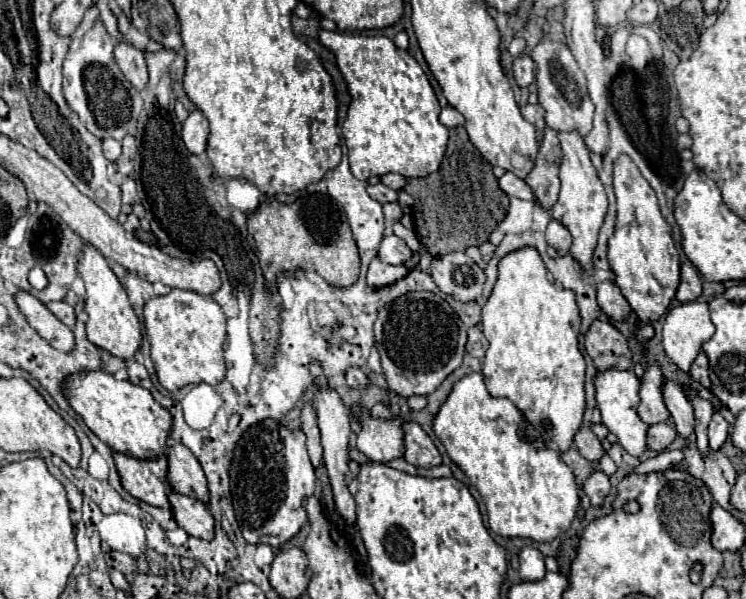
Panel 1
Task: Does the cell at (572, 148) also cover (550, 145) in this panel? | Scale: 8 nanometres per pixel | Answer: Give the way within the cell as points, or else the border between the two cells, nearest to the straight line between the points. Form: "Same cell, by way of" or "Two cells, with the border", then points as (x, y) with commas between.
Two cells, with the border (551, 210), (555, 200), (558, 200), (561, 187), (559, 170), (562, 164), (563, 153), (560, 140), (558, 139), (559, 132)

